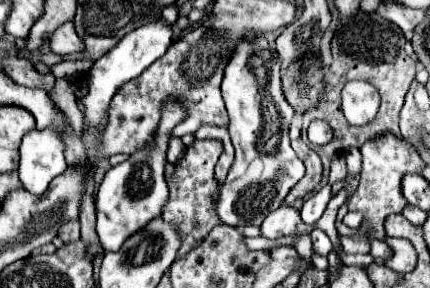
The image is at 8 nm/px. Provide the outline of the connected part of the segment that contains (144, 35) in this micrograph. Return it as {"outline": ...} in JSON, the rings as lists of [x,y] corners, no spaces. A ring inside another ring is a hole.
{"outline":[[[159,19],[155,23],[135,29],[133,33],[127,33],[119,41],[119,45],[115,45],[109,53],[105,53],[101,59],[97,59],[91,65],[91,69],[87,71],[87,93],[79,99],[79,103],[83,105],[85,123],[91,131],[105,129],[105,121],[109,117],[109,105],[111,105],[111,99],[115,97],[115,93],[125,83],[139,77],[153,61],[157,61],[167,51],[169,45],[171,45],[171,27]]]}

